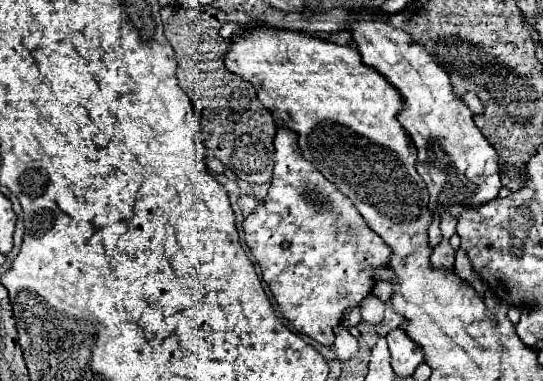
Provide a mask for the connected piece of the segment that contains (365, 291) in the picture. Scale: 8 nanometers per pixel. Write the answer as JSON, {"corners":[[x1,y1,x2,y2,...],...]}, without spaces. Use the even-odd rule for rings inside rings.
{"corners":[[278,128,278,130,276,130,276,136,274,136,274,148,276,148,276,156,274,156,274,178,272,178,272,182,270,182,270,190,268,190,268,196,266,196,268,202,264,200,264,202,244,220,244,234,246,234,244,240,246,240,246,244,248,244,250,252,252,252,252,256,254,256,256,262,260,264,260,268,262,268,262,278,264,278,266,286,270,288,270,292,274,294,282,316,296,328,296,332,306,334,306,336,314,338,316,342,320,342,320,344,324,344,324,346,332,346,334,340,336,340,334,328,342,324,346,312,350,312,352,308,360,306,362,300,364,300,368,294,372,294,374,270,376,270,376,268,386,268,386,264,390,262,392,250,390,250,390,246,388,246,378,234,374,234,374,232,370,230,370,226,366,224,366,220,362,218,362,214,356,210,356,206,350,202,350,198,346,198,346,196,338,190,338,186,334,186,334,184,328,182,322,174,318,174,318,170,314,168,314,164,310,164,310,162,302,156,302,150,298,148,298,134,294,134,294,132,288,130,288,128],[282,242,288,242,288,248,282,248]]}

